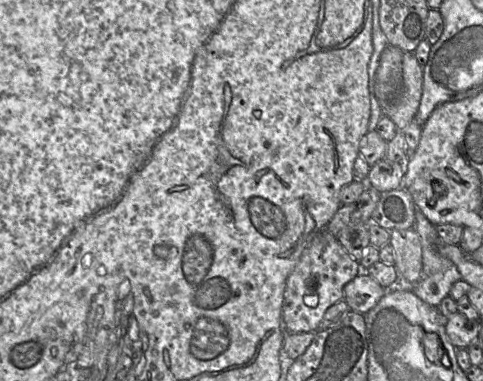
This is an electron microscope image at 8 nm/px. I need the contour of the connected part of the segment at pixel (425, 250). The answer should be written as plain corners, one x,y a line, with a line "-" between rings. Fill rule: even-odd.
417,208
414,229
422,246
423,266
421,278
412,284
411,290
425,303
438,307
449,296
452,285
462,280
462,276
453,262
438,253
436,226

